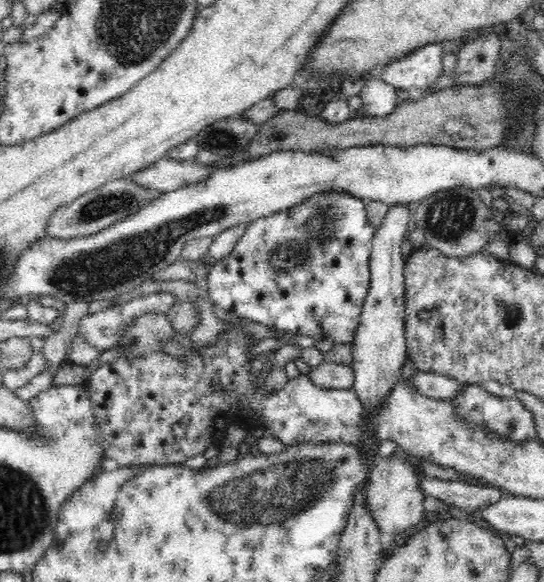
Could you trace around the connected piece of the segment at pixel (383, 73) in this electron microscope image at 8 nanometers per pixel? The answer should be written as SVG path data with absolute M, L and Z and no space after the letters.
M429 43L381 67L377 76L398 89L421 93L434 87L442 75L443 52L448 46Z

